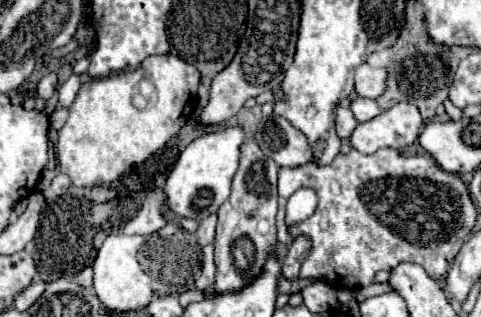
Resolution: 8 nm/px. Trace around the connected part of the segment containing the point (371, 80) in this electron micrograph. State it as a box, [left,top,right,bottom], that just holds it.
[355,64,387,98]

